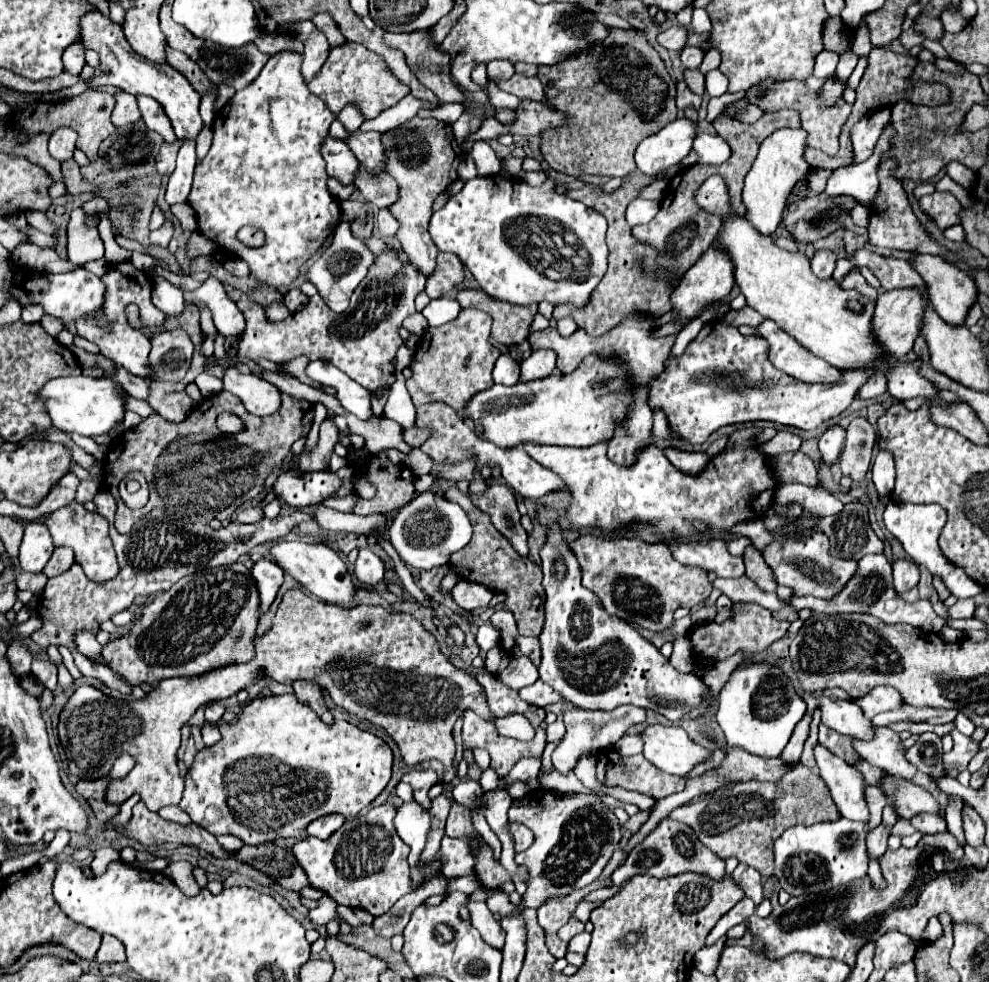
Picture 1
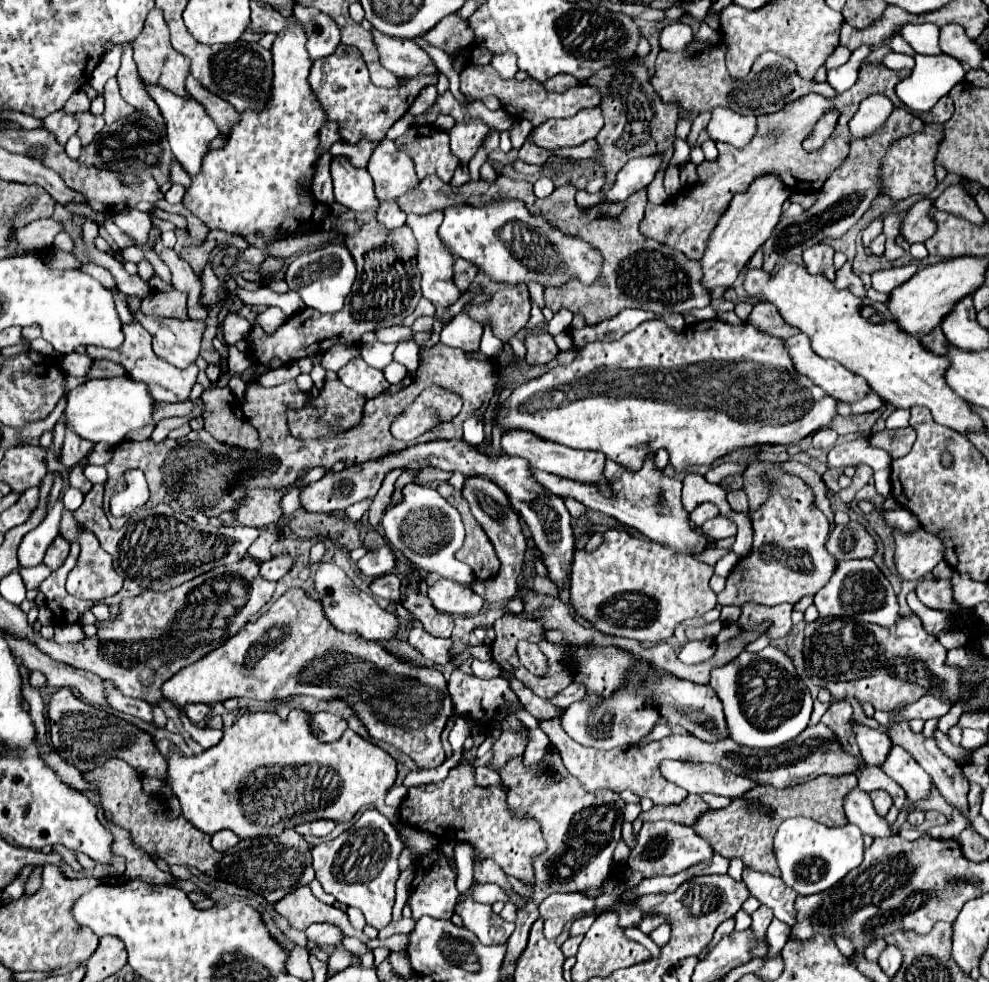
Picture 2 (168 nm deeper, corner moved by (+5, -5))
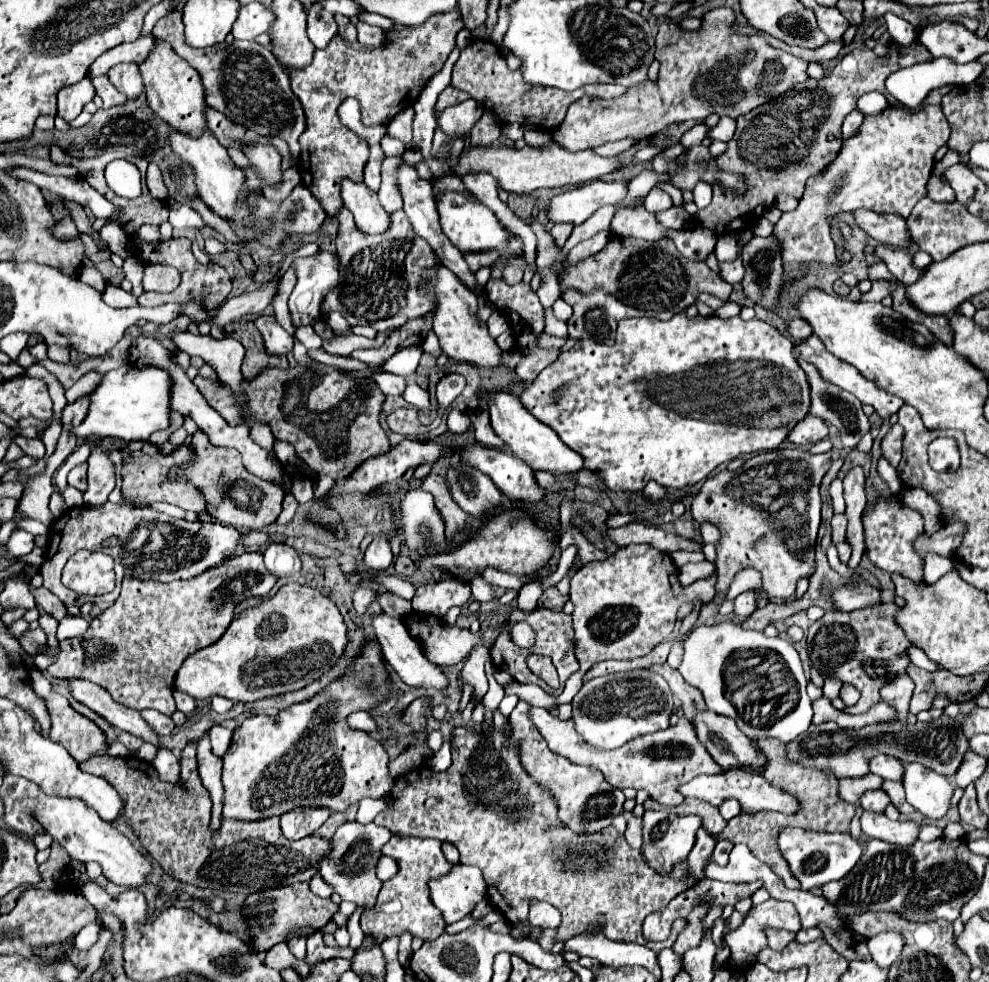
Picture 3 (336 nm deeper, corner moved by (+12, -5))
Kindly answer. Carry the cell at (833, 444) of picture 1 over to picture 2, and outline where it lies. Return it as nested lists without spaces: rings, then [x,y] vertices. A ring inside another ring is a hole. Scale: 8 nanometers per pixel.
[[[822,428],[812,438],[814,448],[832,448],[834,444],[836,444],[836,432],[832,428]]]

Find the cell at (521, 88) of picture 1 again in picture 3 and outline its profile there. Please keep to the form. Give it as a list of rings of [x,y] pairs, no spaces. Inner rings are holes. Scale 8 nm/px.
[[[489,40],[469,42],[469,46],[461,52],[459,60],[453,66],[450,85],[457,90],[469,92],[481,106],[489,108],[497,116],[497,120],[503,124],[517,122],[521,126],[529,124],[529,126],[539,126],[539,128],[547,128],[547,130],[557,128],[563,122],[567,108],[581,96],[617,98],[625,92],[625,88],[619,84],[591,84],[591,86],[583,86],[573,92],[563,92],[559,88],[531,86],[519,76],[519,70],[515,70],[515,72],[507,70],[507,64],[499,52],[499,46]]]

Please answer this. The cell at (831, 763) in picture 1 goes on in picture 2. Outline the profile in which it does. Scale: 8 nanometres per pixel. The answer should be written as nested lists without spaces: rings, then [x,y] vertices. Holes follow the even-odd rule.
[[[854,788],[846,796],[844,808],[846,808],[848,822],[856,824],[864,834],[868,834],[872,838],[886,838],[886,836],[898,834],[898,830],[892,830],[892,826],[888,824],[886,818],[876,814],[870,796],[866,792],[862,792],[860,788]]]

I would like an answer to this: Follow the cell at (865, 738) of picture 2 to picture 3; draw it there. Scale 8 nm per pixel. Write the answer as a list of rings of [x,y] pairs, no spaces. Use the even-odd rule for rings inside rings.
[[[877,754],[869,760],[869,768],[873,774],[881,776],[883,780],[899,780],[899,776],[903,774],[903,764],[887,754]]]

